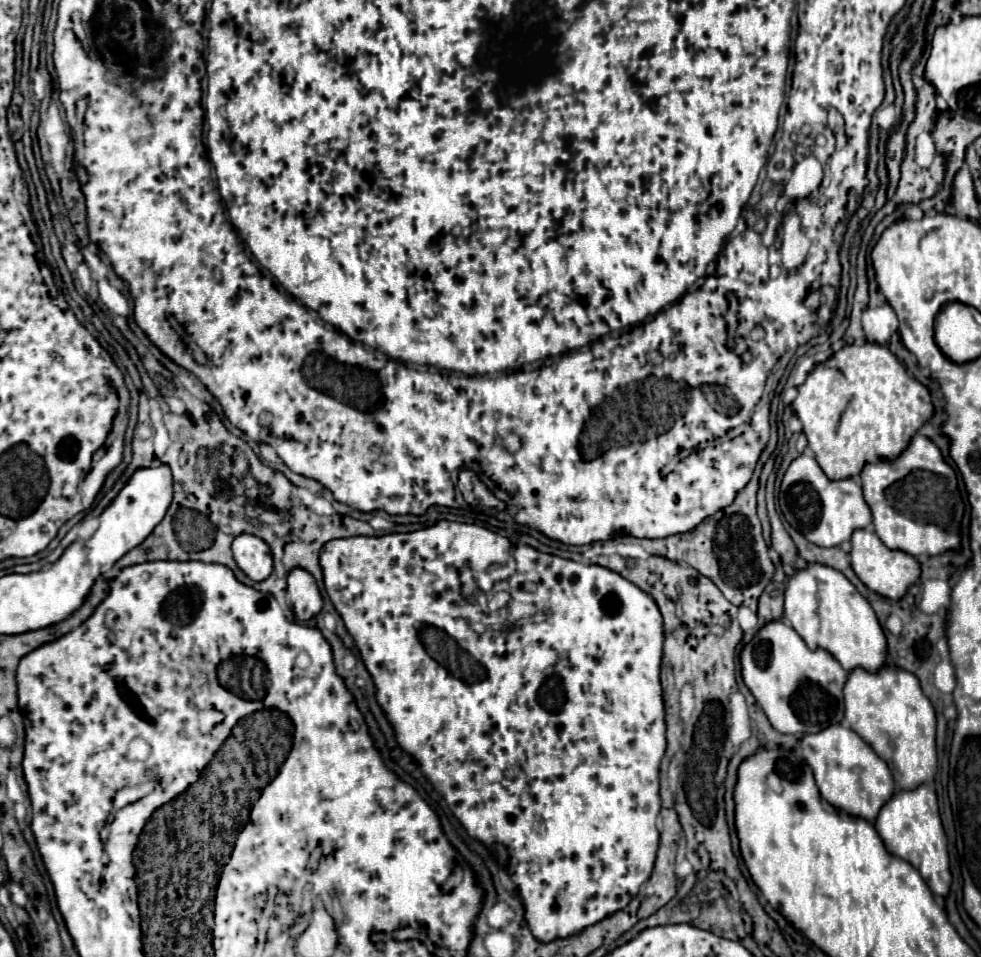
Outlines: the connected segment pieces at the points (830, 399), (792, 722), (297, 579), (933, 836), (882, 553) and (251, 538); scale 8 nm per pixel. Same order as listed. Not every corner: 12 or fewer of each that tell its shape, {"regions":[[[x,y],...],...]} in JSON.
{"regions":[[[844,345],[792,409],[832,481],[934,415],[886,345]],[[784,621],[742,649],[742,679],[772,727],[844,719],[848,673]],[[304,569],[288,575],[288,599],[300,621],[322,609],[314,577]],[[932,787],[896,793],[876,831],[932,893],[950,891],[948,843]],[[872,529],[854,531],[850,563],[882,597],[902,599],[920,563],[888,549]],[[256,535],[232,543],[238,567],[252,579],[272,573],[270,547]]]}

